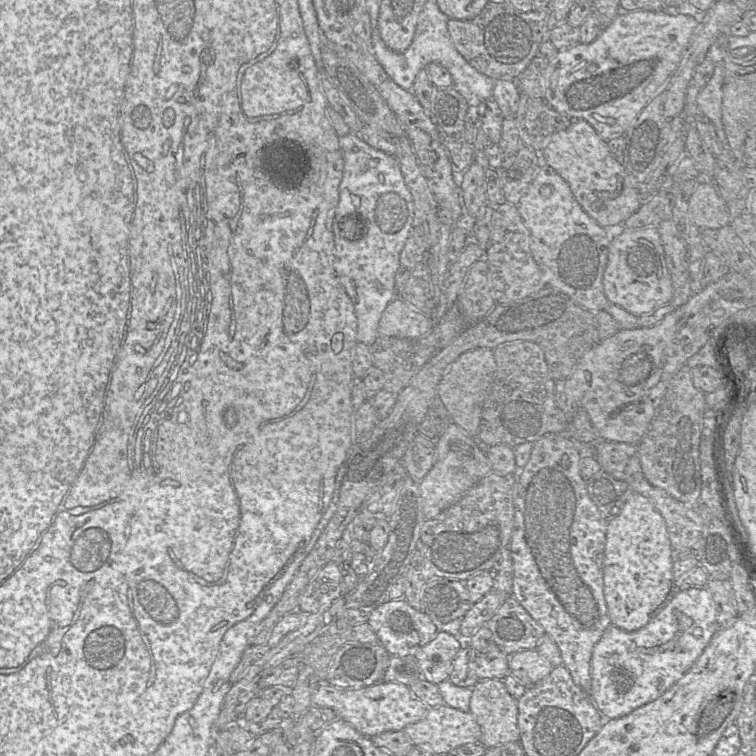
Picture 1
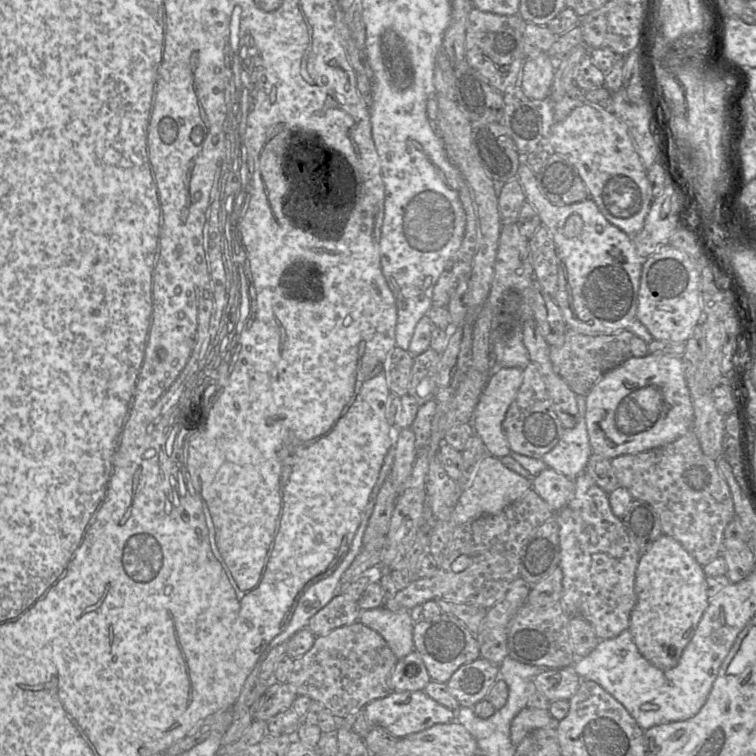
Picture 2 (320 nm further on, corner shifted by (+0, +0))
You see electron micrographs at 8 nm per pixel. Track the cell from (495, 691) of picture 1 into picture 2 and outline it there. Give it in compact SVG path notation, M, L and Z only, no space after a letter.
M526 707L512 720L510 739L517 746L533 730L554 727L556 722L547 710Z

